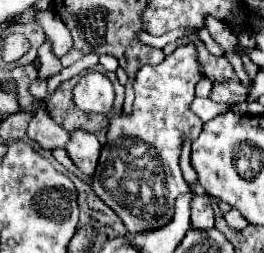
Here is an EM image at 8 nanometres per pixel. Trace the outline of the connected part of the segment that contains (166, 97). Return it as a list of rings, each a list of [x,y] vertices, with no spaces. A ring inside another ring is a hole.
[[[193,42],[179,46],[173,54],[165,56],[161,64],[145,64],[135,76],[133,90],[135,90],[135,102],[133,102],[133,112],[115,112],[113,100],[113,84],[105,74],[99,72],[87,72],[81,76],[81,80],[73,88],[73,104],[81,110],[89,112],[99,112],[109,118],[109,128],[107,128],[107,144],[101,148],[101,156],[95,168],[95,174],[91,176],[91,190],[109,206],[113,208],[119,218],[125,222],[129,232],[143,232],[143,230],[153,230],[165,226],[169,218],[173,218],[173,202],[179,194],[185,194],[185,190],[191,190],[189,184],[185,182],[181,168],[179,168],[179,156],[185,140],[197,140],[197,134],[201,134],[201,118],[191,112],[191,102],[195,100],[195,86],[203,78],[201,74],[201,62],[197,56],[197,46]]]

